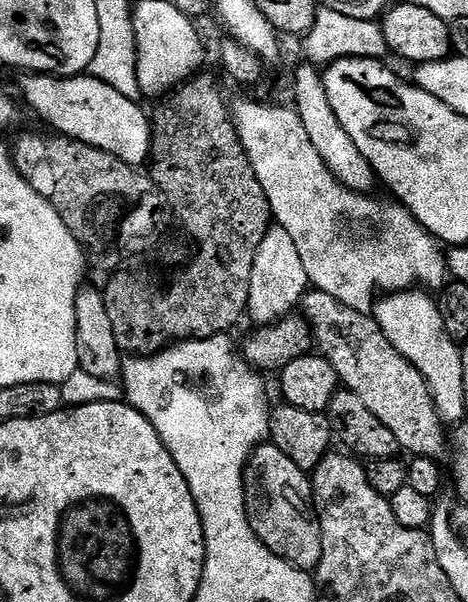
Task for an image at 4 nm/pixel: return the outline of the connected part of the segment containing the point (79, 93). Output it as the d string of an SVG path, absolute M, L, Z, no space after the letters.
M31 73L23 81L23 97L27 105L47 125L52 125L56 134L80 141L86 145L97 147L101 151L119 157L126 165L142 166L151 155L151 122L148 114L143 114L139 101L130 101L121 95L121 91L113 91L109 83L101 83L96 77L80 75L77 77L53 77L45 73Z

